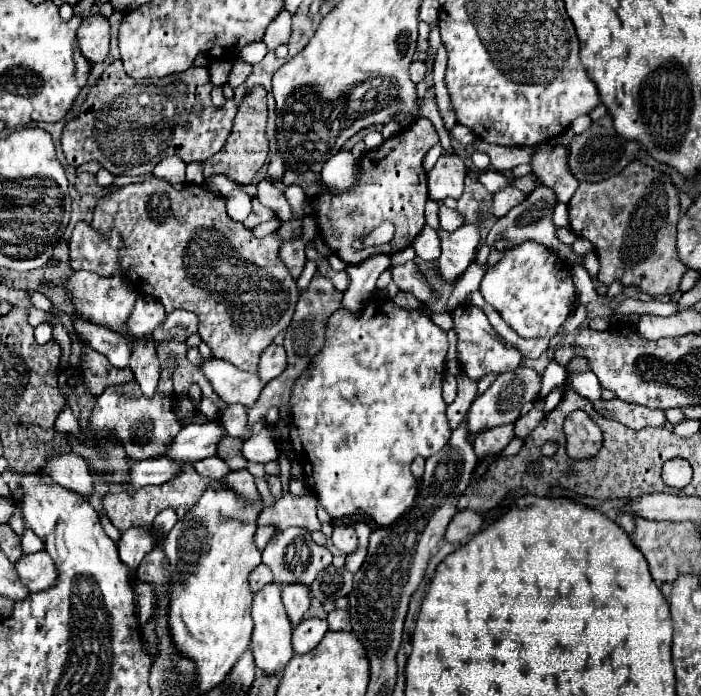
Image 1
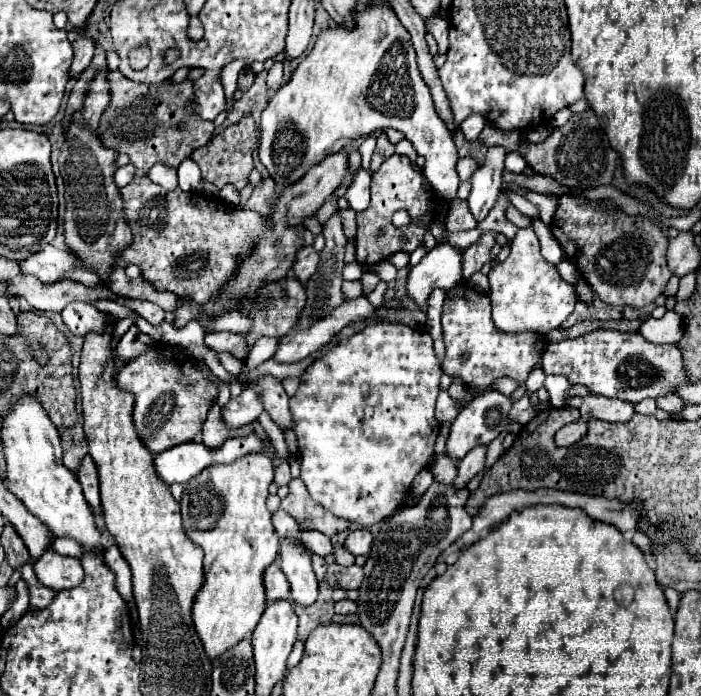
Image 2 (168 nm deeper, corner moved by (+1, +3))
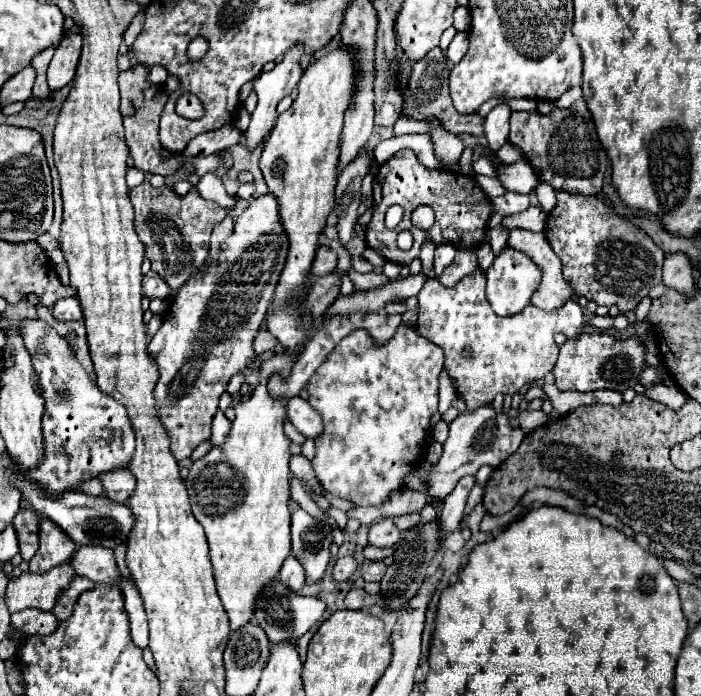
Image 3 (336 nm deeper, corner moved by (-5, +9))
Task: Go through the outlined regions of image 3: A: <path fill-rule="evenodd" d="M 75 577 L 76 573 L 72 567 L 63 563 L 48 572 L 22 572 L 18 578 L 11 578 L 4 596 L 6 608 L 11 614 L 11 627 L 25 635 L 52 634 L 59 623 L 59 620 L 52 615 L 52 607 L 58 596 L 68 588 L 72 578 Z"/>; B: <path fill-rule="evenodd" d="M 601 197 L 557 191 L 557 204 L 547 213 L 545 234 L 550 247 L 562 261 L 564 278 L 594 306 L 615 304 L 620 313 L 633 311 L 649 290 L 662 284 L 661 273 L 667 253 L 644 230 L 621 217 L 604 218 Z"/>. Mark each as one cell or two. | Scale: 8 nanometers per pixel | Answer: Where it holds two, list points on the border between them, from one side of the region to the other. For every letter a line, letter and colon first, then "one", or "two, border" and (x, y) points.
A: two, border (50, 611), (41, 610), (38, 607), (25, 607), (11, 615)
B: one

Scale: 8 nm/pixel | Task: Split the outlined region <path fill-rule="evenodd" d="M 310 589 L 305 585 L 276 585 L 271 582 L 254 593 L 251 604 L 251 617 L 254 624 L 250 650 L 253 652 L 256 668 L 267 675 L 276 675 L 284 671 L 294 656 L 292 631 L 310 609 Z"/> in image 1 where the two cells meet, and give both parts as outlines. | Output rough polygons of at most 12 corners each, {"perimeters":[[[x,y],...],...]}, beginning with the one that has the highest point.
{"perimeters":[[[280,585],[254,593],[250,650],[267,675],[294,656]],[[305,585],[281,587],[283,606],[292,628],[310,609]]]}

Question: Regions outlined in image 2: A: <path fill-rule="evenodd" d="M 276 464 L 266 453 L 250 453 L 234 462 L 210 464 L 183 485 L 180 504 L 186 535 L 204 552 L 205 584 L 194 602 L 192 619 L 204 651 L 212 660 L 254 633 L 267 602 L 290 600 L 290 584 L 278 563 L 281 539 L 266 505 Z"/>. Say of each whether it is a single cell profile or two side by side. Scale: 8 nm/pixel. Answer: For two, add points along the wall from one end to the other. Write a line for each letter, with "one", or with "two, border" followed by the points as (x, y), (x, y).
A: two, border (277, 562), (273, 562), (264, 571), (262, 578), (267, 601)

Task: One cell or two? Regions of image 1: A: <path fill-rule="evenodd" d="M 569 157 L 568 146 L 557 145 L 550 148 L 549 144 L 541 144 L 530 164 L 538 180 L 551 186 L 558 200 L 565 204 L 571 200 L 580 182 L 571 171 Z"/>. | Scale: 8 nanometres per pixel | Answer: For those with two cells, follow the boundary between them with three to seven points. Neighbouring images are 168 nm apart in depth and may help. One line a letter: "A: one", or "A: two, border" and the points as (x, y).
A: one

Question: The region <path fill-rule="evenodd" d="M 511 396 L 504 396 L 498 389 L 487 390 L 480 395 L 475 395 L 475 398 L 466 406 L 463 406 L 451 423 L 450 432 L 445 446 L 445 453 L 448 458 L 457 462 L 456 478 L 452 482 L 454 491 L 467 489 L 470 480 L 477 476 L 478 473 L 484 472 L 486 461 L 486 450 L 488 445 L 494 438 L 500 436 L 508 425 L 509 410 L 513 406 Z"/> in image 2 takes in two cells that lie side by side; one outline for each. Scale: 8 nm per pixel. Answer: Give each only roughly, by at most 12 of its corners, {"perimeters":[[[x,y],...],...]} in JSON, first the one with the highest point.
{"perimeters":[[[487,390],[451,423],[448,458],[461,461],[508,425],[511,396]],[[487,446],[473,448],[457,462],[454,491],[467,489],[484,472]]]}

